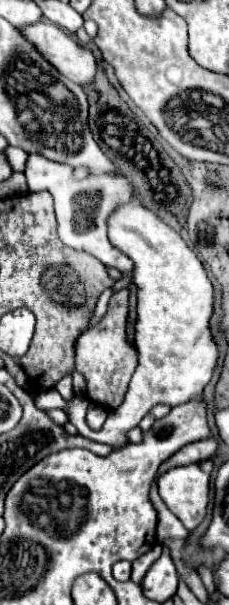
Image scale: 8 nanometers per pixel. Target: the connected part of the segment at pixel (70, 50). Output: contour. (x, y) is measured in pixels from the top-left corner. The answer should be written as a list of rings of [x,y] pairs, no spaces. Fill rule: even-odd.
[[[50,21],[22,27],[22,35],[40,49],[40,53],[68,79],[78,85],[90,85],[96,79],[96,57],[90,49],[82,47],[64,29]]]

